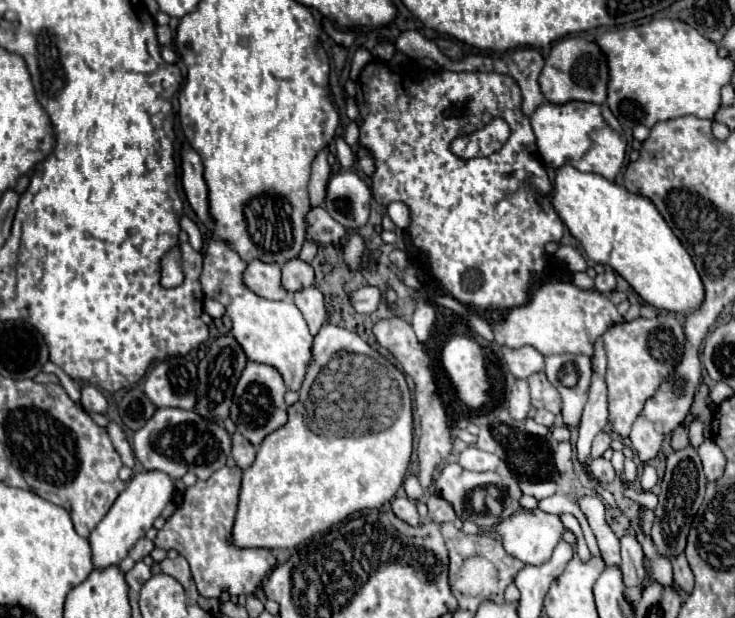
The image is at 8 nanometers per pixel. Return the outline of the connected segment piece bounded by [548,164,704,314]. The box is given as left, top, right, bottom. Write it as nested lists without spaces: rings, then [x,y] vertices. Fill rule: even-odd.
[[[564,164],[556,168],[554,174],[554,186],[550,192],[550,202],[562,222],[568,226],[570,234],[582,244],[586,256],[598,264],[606,264],[614,268],[648,304],[652,304],[658,310],[666,312],[682,312],[688,314],[690,310],[696,310],[702,304],[702,280],[698,278],[698,272],[694,268],[694,262],[686,248],[680,244],[676,234],[670,230],[662,214],[656,210],[656,206],[640,194],[628,192],[624,186],[606,180],[600,174],[594,172],[578,172],[576,168]]]

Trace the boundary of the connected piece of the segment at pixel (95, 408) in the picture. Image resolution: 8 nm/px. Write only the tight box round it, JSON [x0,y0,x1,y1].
[82,384,108,414]

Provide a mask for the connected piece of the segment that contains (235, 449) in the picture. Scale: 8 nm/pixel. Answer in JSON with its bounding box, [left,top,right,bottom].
[232,432,256,470]

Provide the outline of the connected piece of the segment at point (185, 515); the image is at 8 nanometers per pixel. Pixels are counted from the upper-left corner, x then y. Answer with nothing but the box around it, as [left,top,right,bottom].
[154,466,276,598]

